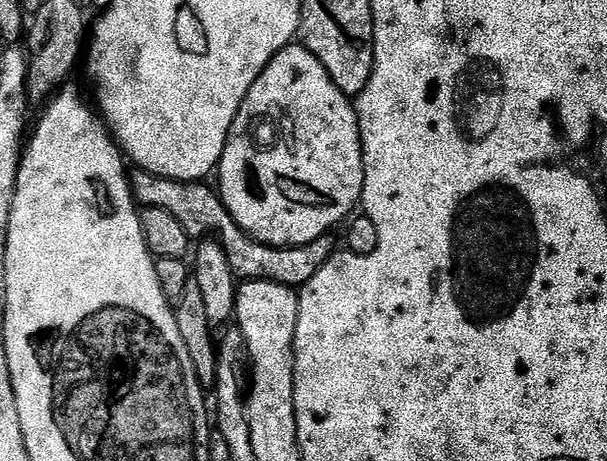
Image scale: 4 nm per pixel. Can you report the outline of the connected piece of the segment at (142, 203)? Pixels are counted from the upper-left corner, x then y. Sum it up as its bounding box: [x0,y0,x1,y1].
[130,170,337,289]

